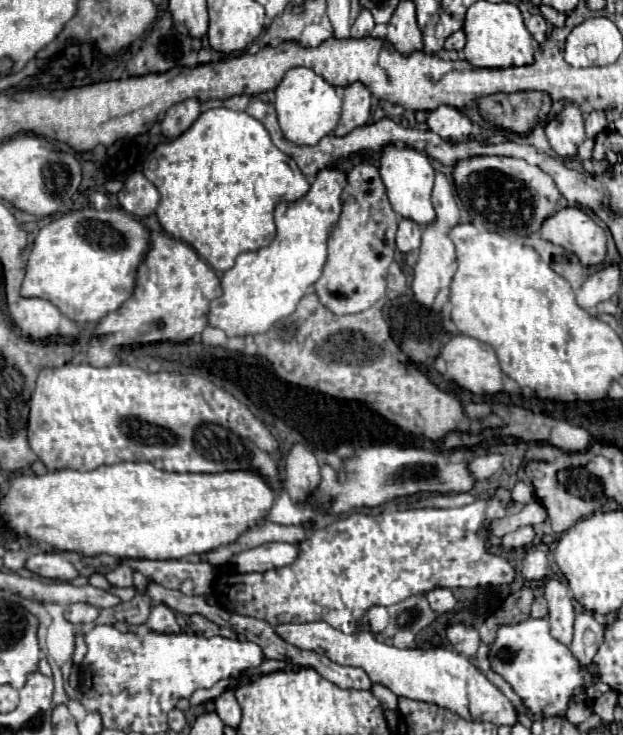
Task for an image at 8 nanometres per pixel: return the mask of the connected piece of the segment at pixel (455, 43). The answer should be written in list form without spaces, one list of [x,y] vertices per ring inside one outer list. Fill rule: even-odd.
[[[456,31],[456,33],[452,33],[452,35],[446,39],[444,49],[454,49],[454,51],[460,51],[460,49],[464,47],[464,43],[466,43],[464,31]]]

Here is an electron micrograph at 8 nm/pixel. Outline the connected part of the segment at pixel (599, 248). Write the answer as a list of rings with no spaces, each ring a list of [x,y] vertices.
[[[580,207],[558,209],[540,231],[542,239],[574,253],[582,265],[600,265],[606,257],[606,233]]]

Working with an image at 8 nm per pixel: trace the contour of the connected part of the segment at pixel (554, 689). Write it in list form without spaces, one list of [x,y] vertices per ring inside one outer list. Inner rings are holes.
[[[526,619],[518,625],[500,627],[496,641],[490,645],[492,671],[500,673],[514,693],[534,715],[564,717],[572,701],[586,701],[582,665],[572,651],[550,635],[548,619]]]

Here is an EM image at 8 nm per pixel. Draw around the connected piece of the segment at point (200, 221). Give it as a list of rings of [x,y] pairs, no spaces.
[[[226,107],[204,111],[180,137],[160,143],[146,157],[144,175],[160,191],[162,199],[156,215],[164,231],[192,245],[216,271],[228,271],[244,251],[266,247],[276,233],[274,207],[282,199],[296,201],[310,189],[310,183],[298,165],[294,167],[290,157],[272,143],[270,133],[258,119],[244,111],[232,111]]]

